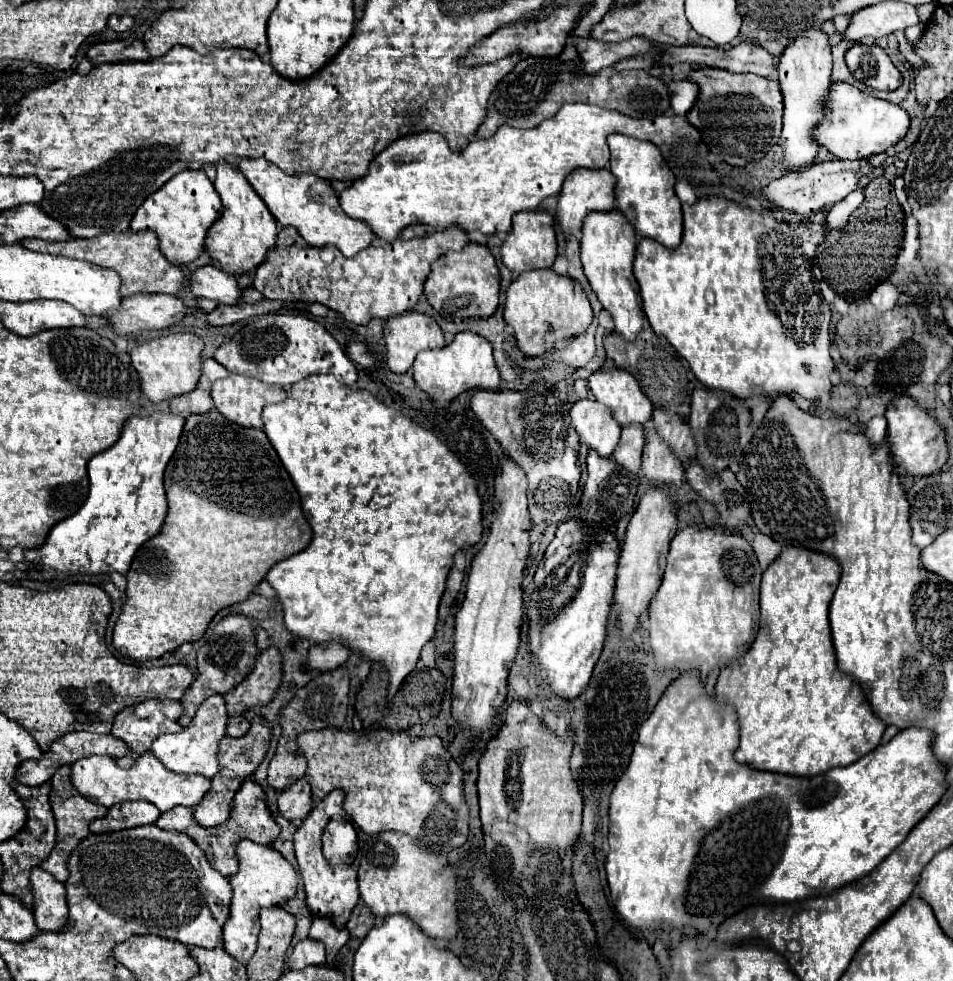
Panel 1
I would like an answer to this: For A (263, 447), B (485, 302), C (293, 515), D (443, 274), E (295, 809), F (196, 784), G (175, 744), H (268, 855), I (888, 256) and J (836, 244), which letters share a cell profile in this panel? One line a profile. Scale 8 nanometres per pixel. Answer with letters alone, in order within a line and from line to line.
A C
B D
E
F
G
H
I J

